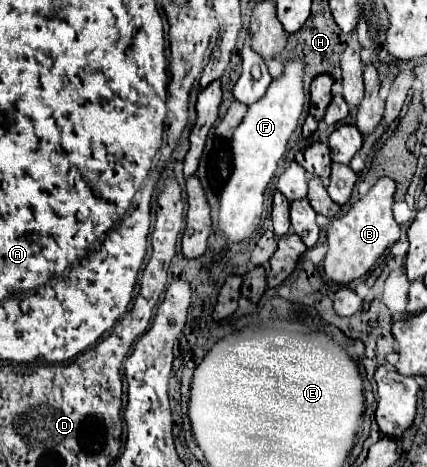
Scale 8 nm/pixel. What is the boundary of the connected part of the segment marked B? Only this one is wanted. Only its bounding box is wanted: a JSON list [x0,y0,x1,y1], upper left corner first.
[323,177,401,285]

